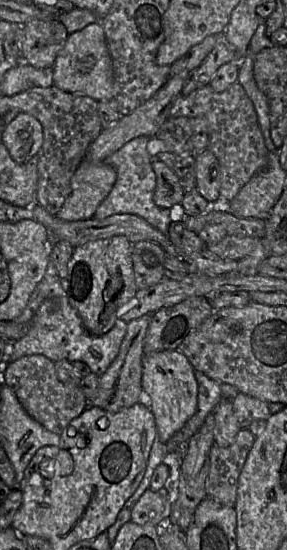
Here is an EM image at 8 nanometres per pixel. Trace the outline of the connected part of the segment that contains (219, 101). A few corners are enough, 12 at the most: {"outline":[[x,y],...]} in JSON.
{"outline":[[236,81],[180,95],[169,118],[205,117],[231,202],[267,164],[253,102]]}

